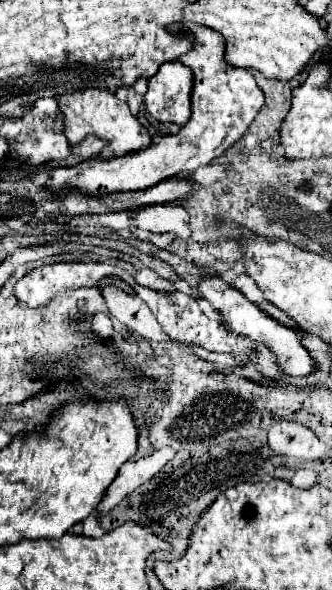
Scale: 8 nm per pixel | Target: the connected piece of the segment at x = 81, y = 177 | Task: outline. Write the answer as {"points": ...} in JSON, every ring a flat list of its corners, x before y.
{"points":[[191,27,191,35,195,35,193,49,179,58,193,71,189,123,177,135,165,135,159,143,151,143,151,147,147,147,143,153,107,161,87,159,75,167,57,167,49,173,49,181,45,183,49,193,61,195,69,191,81,191,89,197,103,197,109,193,147,189,163,179,179,173,191,173,197,167,211,163,241,139,241,135,253,123,255,115,265,105,263,91,259,89,251,71,231,67,223,59,219,33,211,31,209,27]]}

